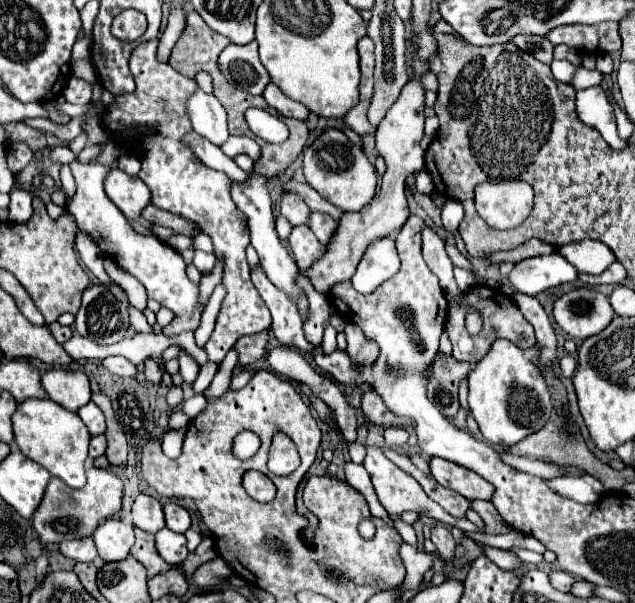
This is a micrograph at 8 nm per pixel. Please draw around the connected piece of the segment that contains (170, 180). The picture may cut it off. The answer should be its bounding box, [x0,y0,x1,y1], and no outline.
[103,38,271,364]

